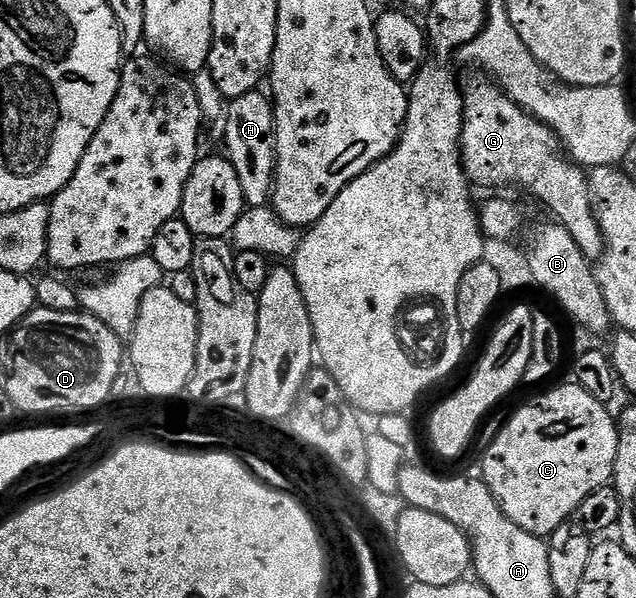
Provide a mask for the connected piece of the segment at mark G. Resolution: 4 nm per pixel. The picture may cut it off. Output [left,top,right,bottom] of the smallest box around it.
[459,80,603,260]

